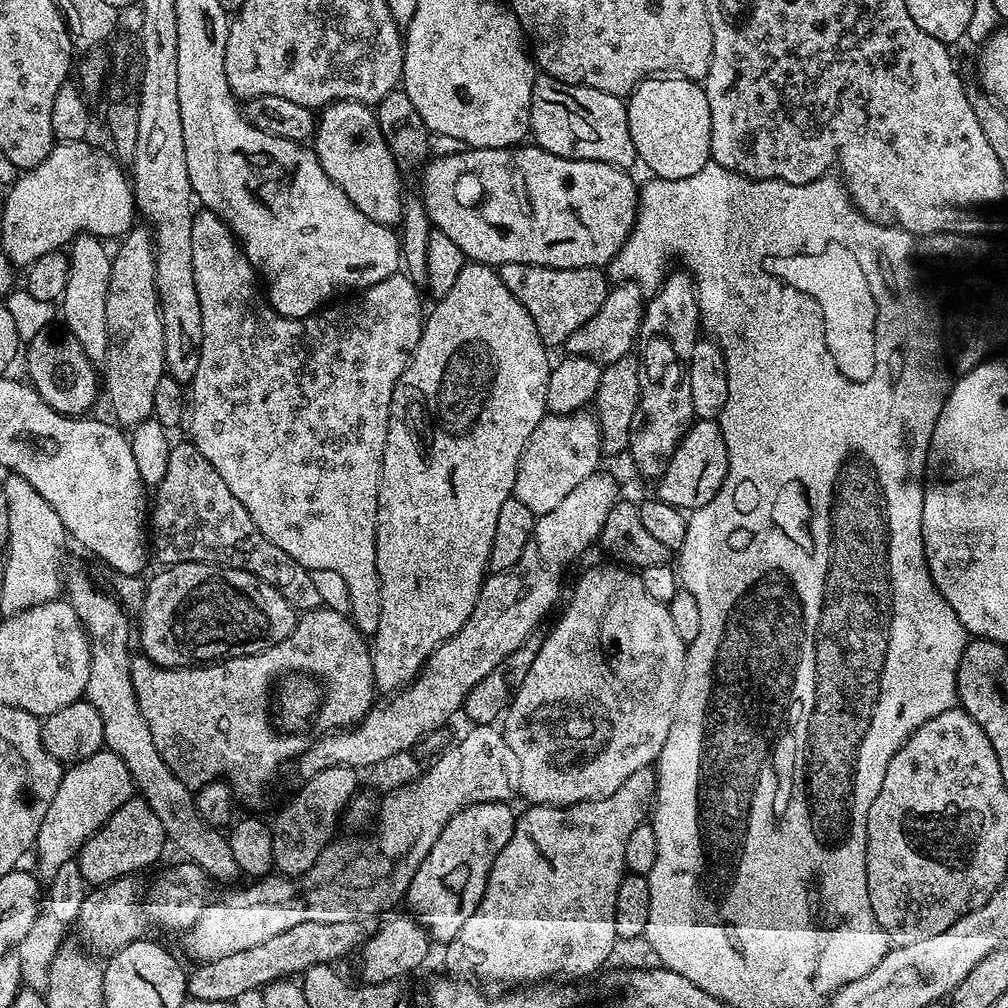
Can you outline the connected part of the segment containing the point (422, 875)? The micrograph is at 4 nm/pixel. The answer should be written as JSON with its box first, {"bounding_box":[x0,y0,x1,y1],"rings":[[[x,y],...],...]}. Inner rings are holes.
{"bounding_box":[406,802,517,941],"rings":[[[508,802],[475,804],[462,809],[438,834],[438,842],[430,846],[430,854],[422,858],[422,866],[414,874],[406,897],[407,911],[420,921],[433,941],[455,940],[458,930],[466,926],[470,914],[478,910],[494,858],[502,854],[502,846],[514,834],[517,813]]]}

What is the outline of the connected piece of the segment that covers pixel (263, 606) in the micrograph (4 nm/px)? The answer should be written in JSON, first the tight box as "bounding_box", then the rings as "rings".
{"bounding_box":[139,563,298,668],"rings":[[[186,563],[161,567],[153,580],[147,581],[140,619],[139,651],[150,662],[163,668],[190,668],[209,662],[232,660],[235,656],[258,654],[292,633],[298,612],[275,586],[246,570],[218,564]]]}

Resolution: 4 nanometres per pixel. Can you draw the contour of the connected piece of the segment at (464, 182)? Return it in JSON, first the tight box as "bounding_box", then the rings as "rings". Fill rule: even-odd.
{"bounding_box":[419,146,638,268],"rings":[[[513,146],[510,148],[469,148],[464,152],[449,156],[432,156],[423,165],[420,176],[419,199],[424,201],[424,209],[435,231],[446,234],[457,244],[469,261],[477,264],[537,264],[543,268],[599,268],[612,263],[612,260],[622,250],[626,238],[636,221],[636,206],[638,203],[638,184],[628,177],[629,173],[615,164],[603,164],[600,160],[567,160],[564,156],[550,154],[535,146]]]}

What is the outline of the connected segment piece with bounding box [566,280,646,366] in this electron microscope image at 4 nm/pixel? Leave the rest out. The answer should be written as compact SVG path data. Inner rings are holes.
M625 280L616 282L608 289L606 302L598 306L598 314L586 322L586 326L578 326L574 334L570 334L566 345L567 351L573 356L585 356L594 362L606 365L618 362L618 358L629 355L633 351L640 334L640 323L644 321L646 294L634 282Z

